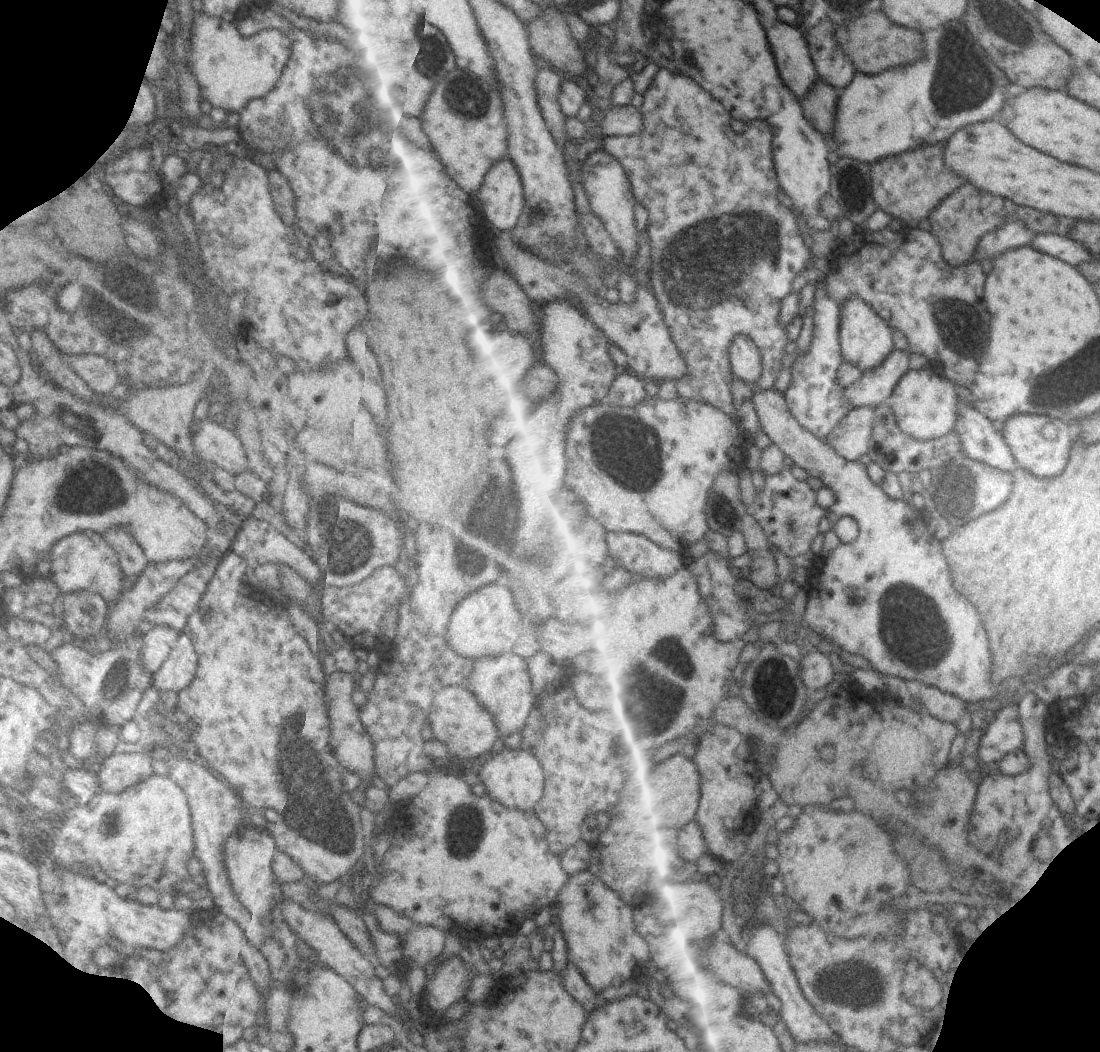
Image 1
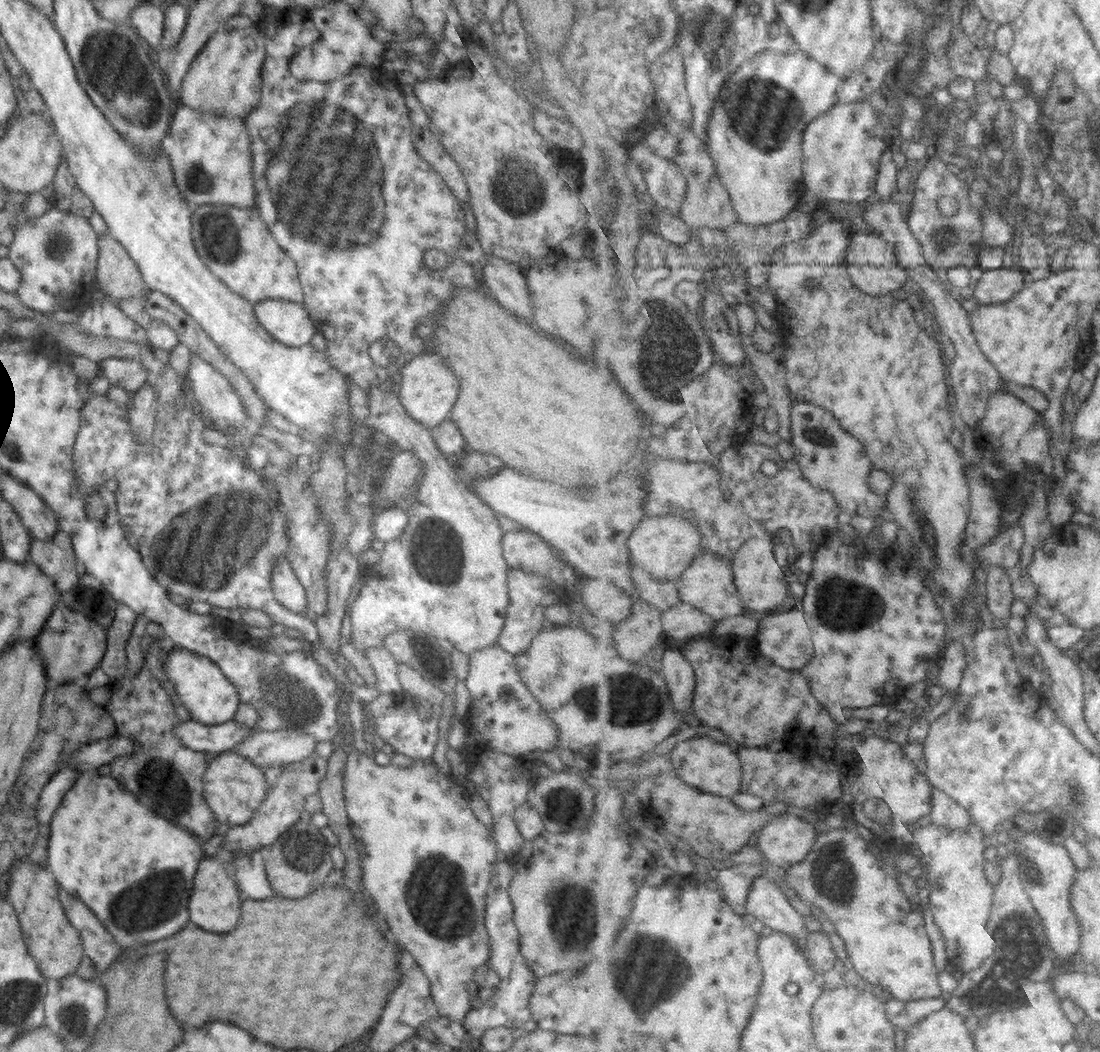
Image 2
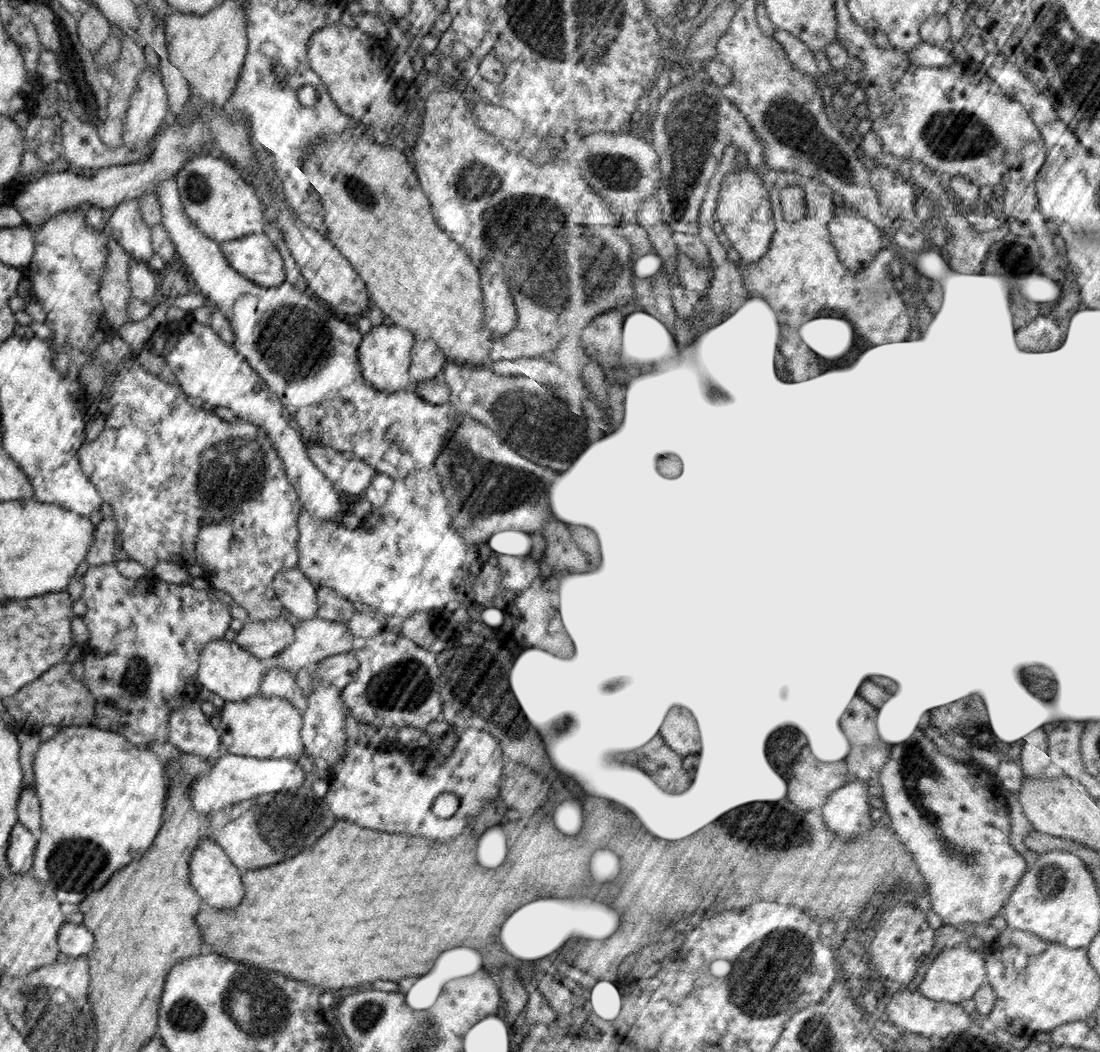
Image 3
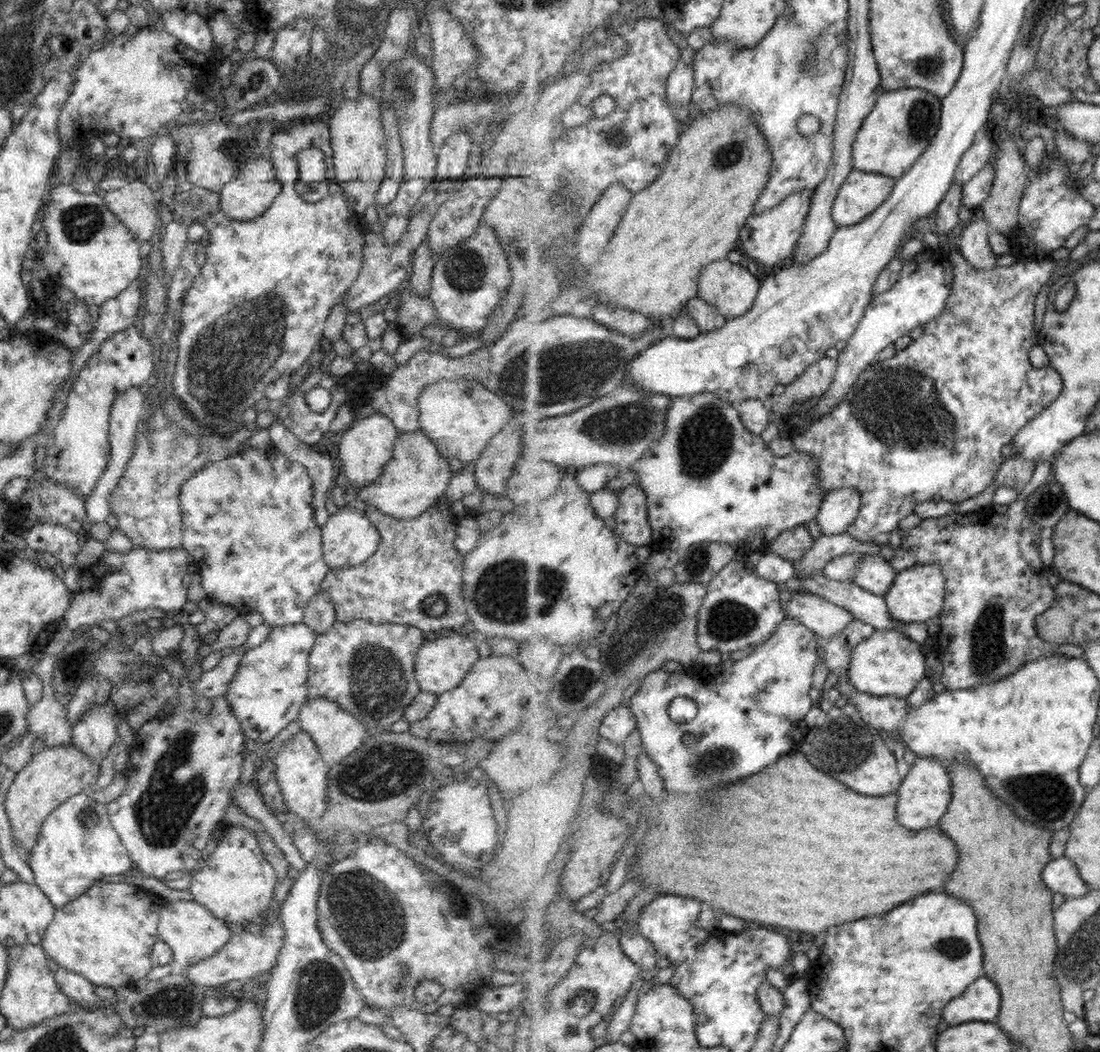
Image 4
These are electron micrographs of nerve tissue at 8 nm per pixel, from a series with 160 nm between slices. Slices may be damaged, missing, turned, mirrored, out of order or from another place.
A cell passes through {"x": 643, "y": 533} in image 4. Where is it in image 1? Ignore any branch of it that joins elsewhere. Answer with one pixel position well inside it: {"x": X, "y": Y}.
{"x": 634, "y": 551}

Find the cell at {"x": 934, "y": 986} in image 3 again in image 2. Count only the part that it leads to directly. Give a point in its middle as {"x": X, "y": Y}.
{"x": 939, "y": 1048}

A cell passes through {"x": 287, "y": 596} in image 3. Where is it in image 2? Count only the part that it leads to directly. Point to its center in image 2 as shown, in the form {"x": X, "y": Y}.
{"x": 286, "y": 589}

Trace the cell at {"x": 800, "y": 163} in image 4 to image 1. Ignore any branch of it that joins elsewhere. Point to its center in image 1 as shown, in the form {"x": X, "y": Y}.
{"x": 365, "y": 159}

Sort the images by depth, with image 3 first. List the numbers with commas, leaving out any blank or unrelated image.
3, 4, 1, 2

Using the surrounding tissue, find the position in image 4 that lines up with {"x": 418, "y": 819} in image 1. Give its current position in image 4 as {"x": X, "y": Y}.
{"x": 265, "y": 472}

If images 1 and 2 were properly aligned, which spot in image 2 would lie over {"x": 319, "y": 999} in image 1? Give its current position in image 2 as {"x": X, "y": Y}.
{"x": 1063, "y": 566}

